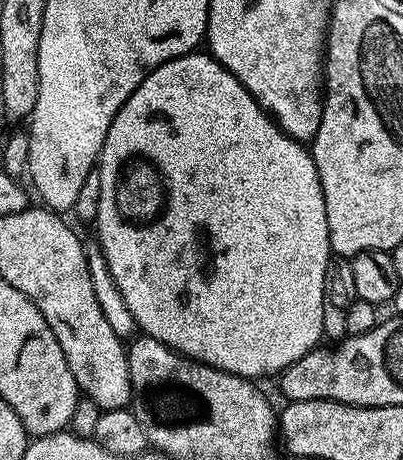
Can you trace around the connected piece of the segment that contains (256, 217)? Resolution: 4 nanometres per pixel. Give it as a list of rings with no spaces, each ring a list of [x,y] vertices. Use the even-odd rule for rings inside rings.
[[[209,53],[181,55],[160,65],[152,73],[148,73],[148,77],[144,77],[144,81],[140,81],[136,93],[132,93],[132,97],[128,97],[128,101],[124,101],[120,113],[116,113],[116,117],[108,129],[108,137],[104,137],[102,154],[98,157],[96,170],[100,175],[100,201],[96,227],[122,227],[122,235],[118,235],[118,231],[96,231],[96,242],[102,246],[102,252],[106,259],[122,259],[122,283],[116,283],[116,285],[120,288],[123,297],[126,296],[126,291],[134,291],[134,307],[138,307],[138,311],[132,311],[132,317],[136,318],[137,315],[142,315],[141,321],[138,322],[141,334],[151,335],[156,341],[168,345],[173,351],[179,351],[189,359],[194,359],[194,335],[202,335],[202,347],[198,347],[196,361],[207,363],[216,369],[239,375],[251,381],[262,381],[265,375],[277,376],[288,365],[300,361],[300,357],[304,357],[319,346],[318,339],[323,338],[322,326],[324,325],[324,273],[332,261],[332,252],[328,237],[328,217],[324,213],[324,193],[320,189],[320,177],[316,173],[314,158],[310,156],[309,150],[299,140],[290,138],[278,126],[277,122],[263,111],[261,105],[252,97],[252,93],[248,93],[248,89],[244,89],[244,85],[240,85],[240,81],[236,81],[236,77],[232,77],[232,73],[228,73],[228,69],[224,69],[224,65],[217,63],[213,55]],[[150,315],[154,315],[154,331],[151,334]],[[182,335],[190,335],[190,352],[188,354],[186,354],[186,339],[182,339]]]

